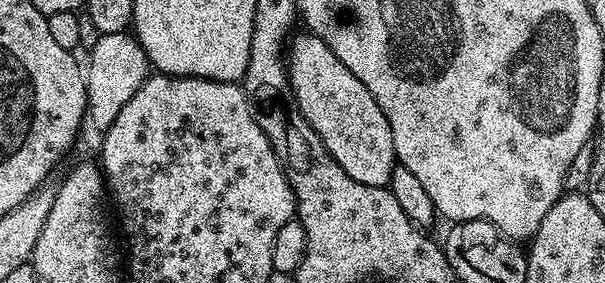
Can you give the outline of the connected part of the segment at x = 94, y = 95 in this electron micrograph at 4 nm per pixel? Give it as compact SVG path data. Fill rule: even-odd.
M104 33L95 43L95 47L89 52L87 59L89 65L85 67L85 76L87 79L87 119L90 126L99 131L99 121L107 121L109 126L113 120L120 114L122 107L136 94L144 81L149 75L149 62L144 53L144 49L140 47L136 38L126 33Z

